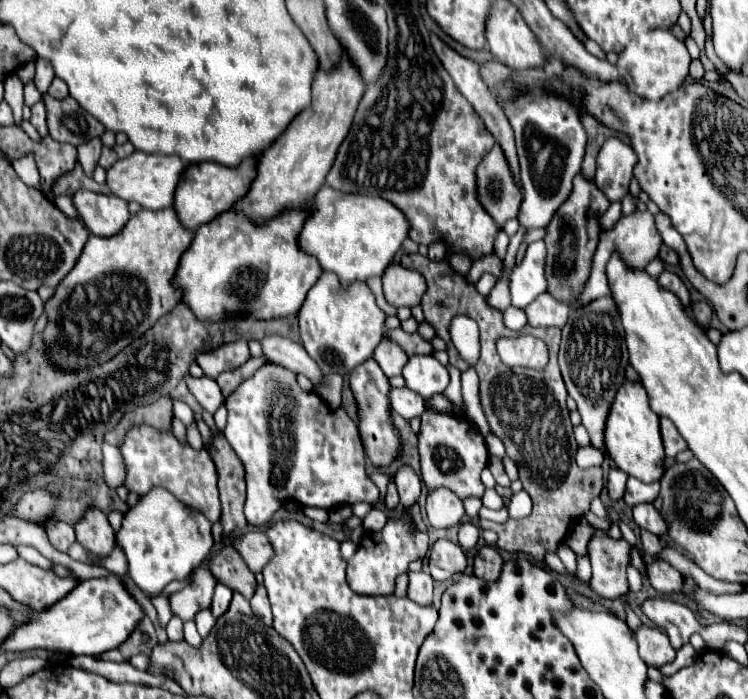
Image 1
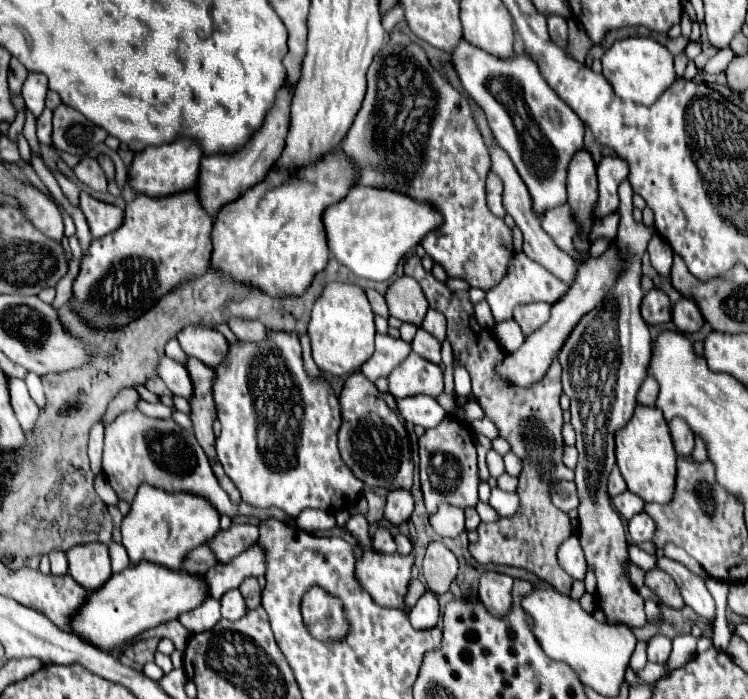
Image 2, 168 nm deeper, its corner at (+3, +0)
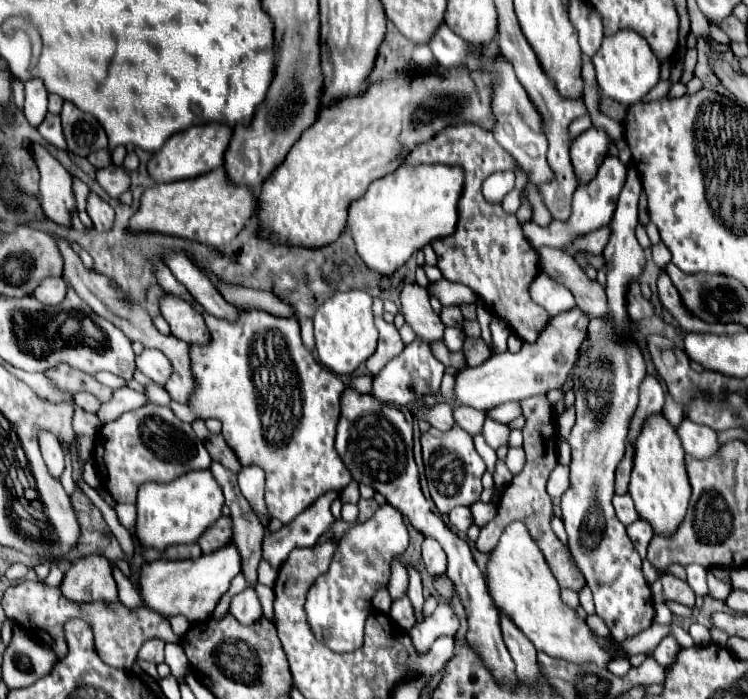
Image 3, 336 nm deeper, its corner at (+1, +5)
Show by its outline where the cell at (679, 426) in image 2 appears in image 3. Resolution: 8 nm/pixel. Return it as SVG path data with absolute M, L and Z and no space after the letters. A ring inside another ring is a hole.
M688 419L682 421L682 425L678 429L678 437L682 441L684 453L692 455L694 459L710 459L720 449L720 443L718 443L714 429L710 429L706 425L692 423Z

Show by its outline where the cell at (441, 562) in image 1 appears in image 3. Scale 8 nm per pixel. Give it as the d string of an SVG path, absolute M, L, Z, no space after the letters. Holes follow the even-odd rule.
M426 537L422 543L422 561L430 575L442 575L446 573L446 553L442 551L440 543L436 539Z

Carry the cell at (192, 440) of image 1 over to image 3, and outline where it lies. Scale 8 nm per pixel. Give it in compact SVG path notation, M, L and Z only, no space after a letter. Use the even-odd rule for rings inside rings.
M238 307L238 321L218 319L204 313L210 331L208 345L190 345L190 369L194 375L194 393L188 403L171 401L170 409L178 419L192 424L196 419L220 419L222 435L246 467L258 463L266 471L266 509L272 517L288 525L314 499L330 489L342 491L352 475L334 449L336 423L340 419L340 395L346 385L324 365L314 361L300 339L298 319L284 319L266 311Z

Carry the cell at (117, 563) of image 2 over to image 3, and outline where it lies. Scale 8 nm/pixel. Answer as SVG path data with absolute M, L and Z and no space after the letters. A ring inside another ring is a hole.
M114 567L114 581L116 581L116 585L118 585L120 601L122 601L128 609L140 609L140 607L142 607L142 599L140 599L140 595L138 595L138 589L134 587L134 583L132 583L128 577L124 577L124 575L120 573L118 567Z

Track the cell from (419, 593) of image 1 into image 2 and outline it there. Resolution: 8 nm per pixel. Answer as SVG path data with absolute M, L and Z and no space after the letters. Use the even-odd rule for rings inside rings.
M426 590L420 596L414 608L410 608L410 620L414 628L432 628L436 626L438 616L440 616L440 606L438 606L436 596L430 590Z

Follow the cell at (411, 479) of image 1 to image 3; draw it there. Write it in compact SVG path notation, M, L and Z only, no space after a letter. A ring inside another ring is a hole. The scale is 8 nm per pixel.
M388 503L378 507L378 511L362 525L352 525L338 541L336 553L332 557L328 573L320 575L308 591L306 613L314 635L338 653L356 651L362 645L364 623L370 615L372 597L378 589L388 587L390 565L408 547L408 529L400 511Z

